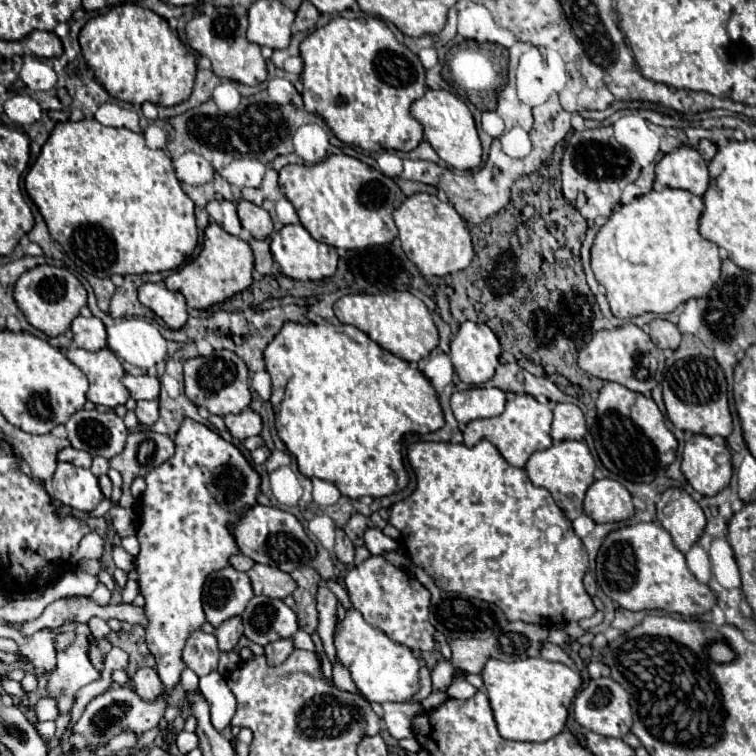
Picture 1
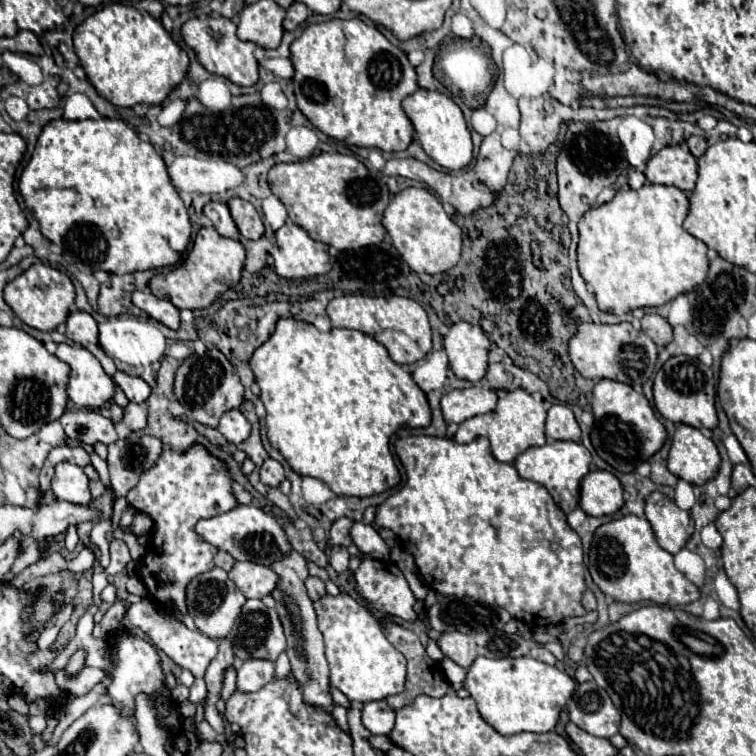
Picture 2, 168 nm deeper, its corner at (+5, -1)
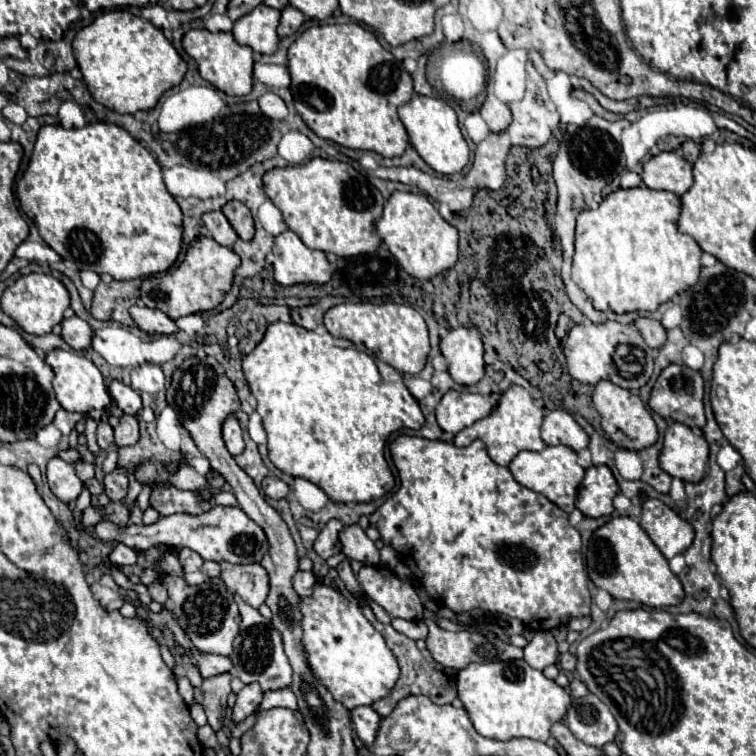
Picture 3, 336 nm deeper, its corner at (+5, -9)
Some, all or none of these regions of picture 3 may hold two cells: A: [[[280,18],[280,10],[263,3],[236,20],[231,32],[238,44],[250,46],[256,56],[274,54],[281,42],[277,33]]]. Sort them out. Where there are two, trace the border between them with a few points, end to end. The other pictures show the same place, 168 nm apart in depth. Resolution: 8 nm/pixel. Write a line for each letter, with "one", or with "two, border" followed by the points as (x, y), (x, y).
A: one

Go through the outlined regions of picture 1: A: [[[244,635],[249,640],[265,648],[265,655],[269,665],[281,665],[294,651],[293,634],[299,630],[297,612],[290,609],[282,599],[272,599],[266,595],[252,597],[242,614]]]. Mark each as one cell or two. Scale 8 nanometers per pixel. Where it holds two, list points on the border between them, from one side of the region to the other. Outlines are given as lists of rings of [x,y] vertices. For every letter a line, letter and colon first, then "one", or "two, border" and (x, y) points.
A: two, border (291, 638), (285, 637), (272, 640), (263, 647)

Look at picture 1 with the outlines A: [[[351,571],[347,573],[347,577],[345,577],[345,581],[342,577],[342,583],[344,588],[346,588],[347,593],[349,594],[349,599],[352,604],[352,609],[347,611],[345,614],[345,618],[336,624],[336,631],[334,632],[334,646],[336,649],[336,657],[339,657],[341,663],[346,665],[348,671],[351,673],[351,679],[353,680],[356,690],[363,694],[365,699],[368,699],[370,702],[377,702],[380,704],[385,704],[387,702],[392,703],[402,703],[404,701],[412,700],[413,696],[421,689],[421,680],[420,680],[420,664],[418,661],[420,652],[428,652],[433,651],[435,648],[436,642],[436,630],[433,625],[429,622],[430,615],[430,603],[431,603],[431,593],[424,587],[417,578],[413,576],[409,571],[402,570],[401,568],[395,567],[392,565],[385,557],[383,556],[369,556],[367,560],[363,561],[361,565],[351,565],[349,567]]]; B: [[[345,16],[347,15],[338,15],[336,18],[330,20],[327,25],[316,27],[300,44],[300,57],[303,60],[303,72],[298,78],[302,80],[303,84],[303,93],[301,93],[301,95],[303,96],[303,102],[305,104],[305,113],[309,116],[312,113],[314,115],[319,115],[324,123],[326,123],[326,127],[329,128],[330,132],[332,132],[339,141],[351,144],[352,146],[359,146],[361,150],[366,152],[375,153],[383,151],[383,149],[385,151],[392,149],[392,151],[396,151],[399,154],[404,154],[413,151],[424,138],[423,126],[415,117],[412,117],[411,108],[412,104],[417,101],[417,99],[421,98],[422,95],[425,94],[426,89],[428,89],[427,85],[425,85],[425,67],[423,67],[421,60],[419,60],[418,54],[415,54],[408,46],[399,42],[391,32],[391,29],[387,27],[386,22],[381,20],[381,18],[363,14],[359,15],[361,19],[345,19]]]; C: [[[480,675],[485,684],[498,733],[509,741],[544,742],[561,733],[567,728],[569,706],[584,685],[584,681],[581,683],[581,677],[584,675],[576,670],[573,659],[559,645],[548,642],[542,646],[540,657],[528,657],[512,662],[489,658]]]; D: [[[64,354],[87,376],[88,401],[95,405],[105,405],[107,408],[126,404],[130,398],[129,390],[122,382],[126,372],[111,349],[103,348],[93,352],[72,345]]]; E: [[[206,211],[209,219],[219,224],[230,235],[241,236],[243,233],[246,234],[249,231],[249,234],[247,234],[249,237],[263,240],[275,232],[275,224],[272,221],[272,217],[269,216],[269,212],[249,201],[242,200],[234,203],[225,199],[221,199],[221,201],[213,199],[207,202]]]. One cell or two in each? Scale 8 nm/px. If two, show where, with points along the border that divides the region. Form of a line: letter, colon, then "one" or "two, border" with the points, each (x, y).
A: two, border (352, 608), (393, 641), (404, 644), (418, 655)
B: one
C: two, border (540, 657), (542, 656), (548, 660), (557, 660), (574, 668)
D: one
E: two, border (236, 203), (237, 217), (243, 232)

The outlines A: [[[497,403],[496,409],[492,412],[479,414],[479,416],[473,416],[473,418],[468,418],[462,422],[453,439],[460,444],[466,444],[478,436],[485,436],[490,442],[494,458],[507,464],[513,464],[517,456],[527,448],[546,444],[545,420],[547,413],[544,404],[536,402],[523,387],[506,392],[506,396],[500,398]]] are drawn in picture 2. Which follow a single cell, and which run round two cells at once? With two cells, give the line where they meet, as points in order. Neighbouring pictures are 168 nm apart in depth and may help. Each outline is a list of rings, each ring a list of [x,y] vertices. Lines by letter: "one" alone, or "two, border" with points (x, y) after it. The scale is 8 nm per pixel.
A: one

